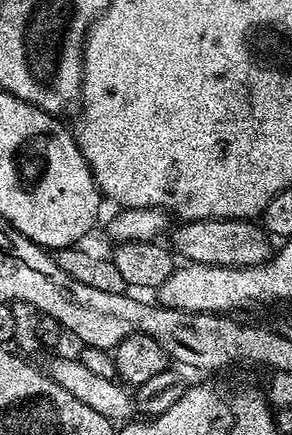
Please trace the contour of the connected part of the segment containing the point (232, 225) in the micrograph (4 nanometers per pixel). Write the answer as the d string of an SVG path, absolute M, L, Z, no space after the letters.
M251 219L190 220L180 227L184 228L173 234L171 247L177 257L185 256L183 259L193 264L209 264L219 268L253 268L266 263L274 254L273 241L268 233Z

